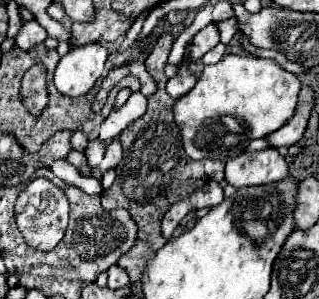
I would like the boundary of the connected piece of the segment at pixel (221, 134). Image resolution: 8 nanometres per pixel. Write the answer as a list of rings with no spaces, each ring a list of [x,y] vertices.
[[[226,55],[216,65],[204,67],[196,87],[174,105],[186,155],[196,161],[228,161],[242,155],[252,139],[274,133],[294,115],[300,87],[300,79],[276,61],[254,55]]]

